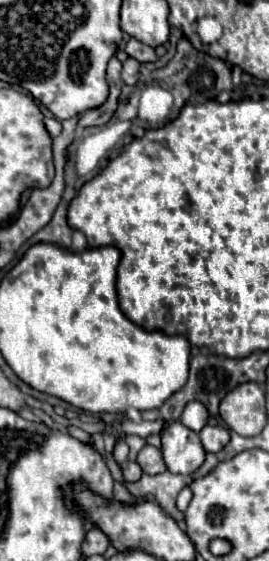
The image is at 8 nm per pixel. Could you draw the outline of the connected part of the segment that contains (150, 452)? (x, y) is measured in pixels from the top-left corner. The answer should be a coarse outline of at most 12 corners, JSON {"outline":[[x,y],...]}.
{"outline":[[144,445],[136,463],[148,475],[166,471],[160,449]]}

